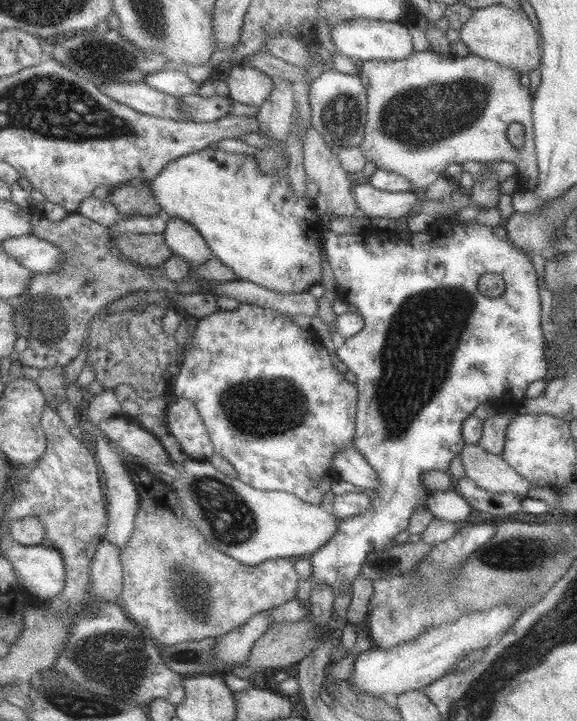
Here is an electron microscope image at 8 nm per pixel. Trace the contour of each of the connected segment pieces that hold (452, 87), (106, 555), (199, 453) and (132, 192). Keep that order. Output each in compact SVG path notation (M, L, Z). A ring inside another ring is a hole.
M423 51L412 52L403 60L364 61L359 70L369 95L366 139L359 146L365 158L378 169L404 176L410 182L409 192L422 193L449 164L461 165L463 162L509 162L518 171L522 188L536 187L538 168L533 144L532 95L519 83L519 73L515 69L477 55L458 57L450 52ZM511 123L521 124L524 128L523 147L519 149L513 149L506 137L507 126Z
M105 539L98 546L94 563L91 564L91 596L95 600L121 603L125 588L125 572L122 550Z
M174 396L167 409L166 427L191 459L208 461L216 452L199 409L192 400Z
M142 181L140 185L120 185L114 188L110 201L122 214L122 217L163 215L162 206L155 198L150 181Z

